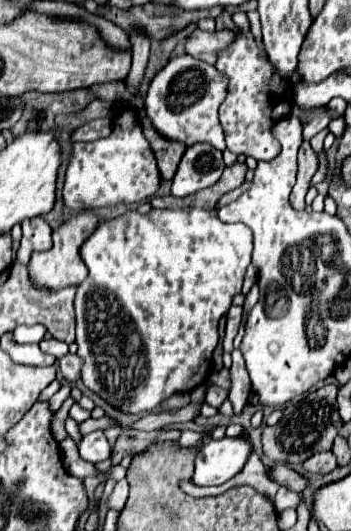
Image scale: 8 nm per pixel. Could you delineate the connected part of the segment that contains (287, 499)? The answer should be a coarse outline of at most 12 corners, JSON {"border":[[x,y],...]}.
{"border":[[281,486],[276,493],[274,506],[277,512],[296,509],[301,493]]}

